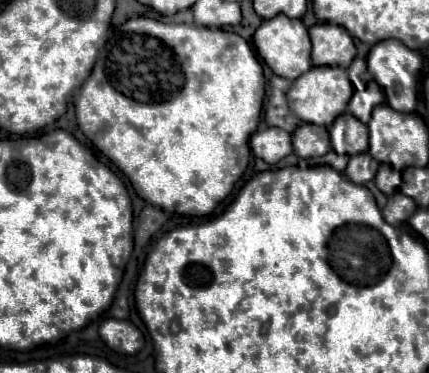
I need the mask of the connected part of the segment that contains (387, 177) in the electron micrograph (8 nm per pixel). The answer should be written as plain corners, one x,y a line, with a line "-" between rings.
381,164
379,172
375,176
375,184
383,194
391,196
393,192
397,192
397,188
401,184
401,174
397,170
393,170
389,164

